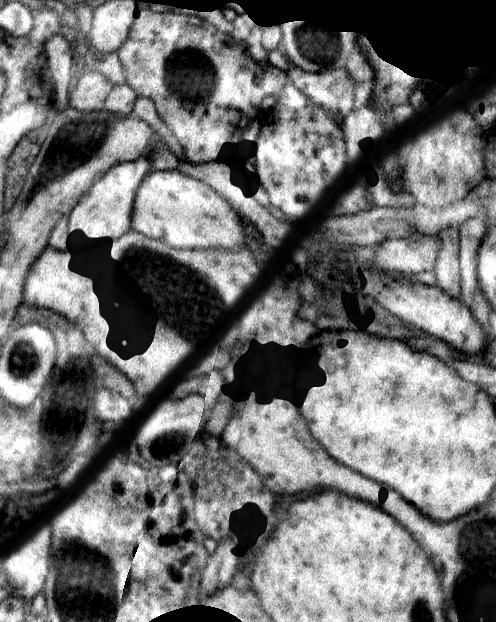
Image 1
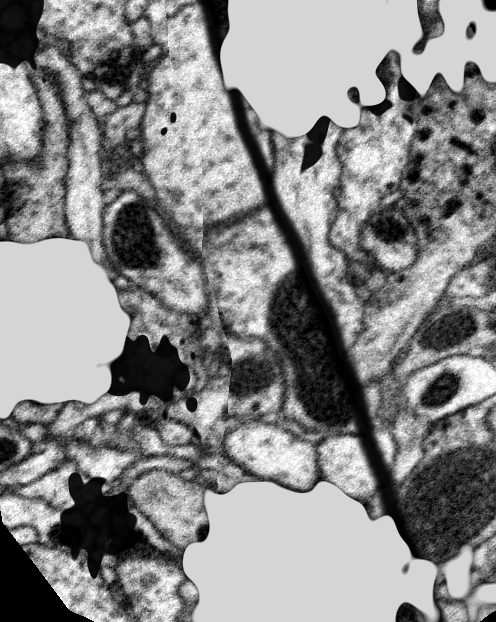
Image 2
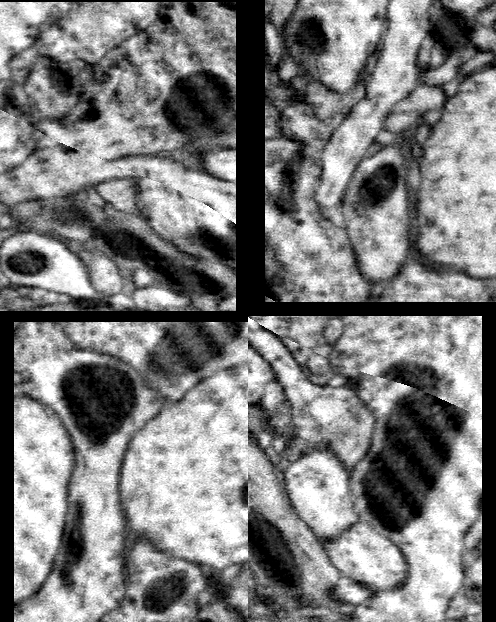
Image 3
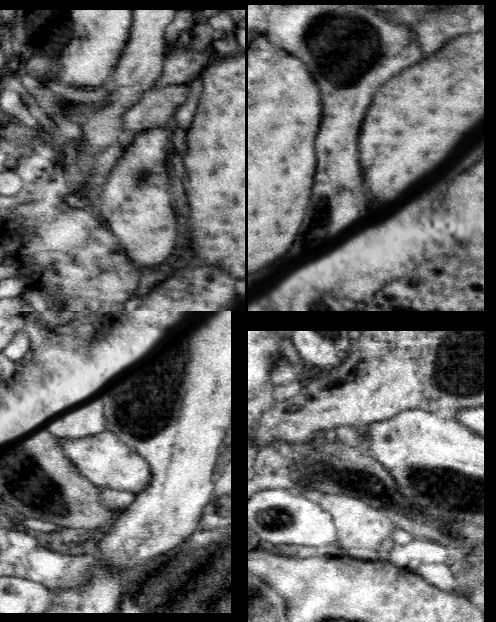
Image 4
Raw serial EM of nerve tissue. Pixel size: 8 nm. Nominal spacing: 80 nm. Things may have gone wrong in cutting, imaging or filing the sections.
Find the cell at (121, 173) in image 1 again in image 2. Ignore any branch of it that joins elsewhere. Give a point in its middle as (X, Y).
(356, 467)

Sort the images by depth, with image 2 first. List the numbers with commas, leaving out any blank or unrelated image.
2, 3, 4, 1

